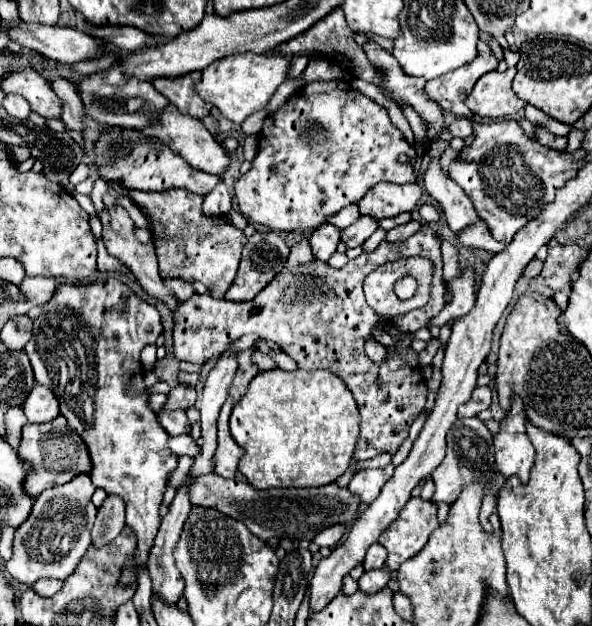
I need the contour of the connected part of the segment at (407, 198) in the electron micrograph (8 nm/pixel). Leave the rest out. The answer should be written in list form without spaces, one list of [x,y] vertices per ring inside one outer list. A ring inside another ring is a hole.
[[[377,183],[367,195],[357,203],[361,215],[369,215],[373,219],[393,217],[405,211],[413,211],[421,199],[419,185],[393,185],[393,183]]]

